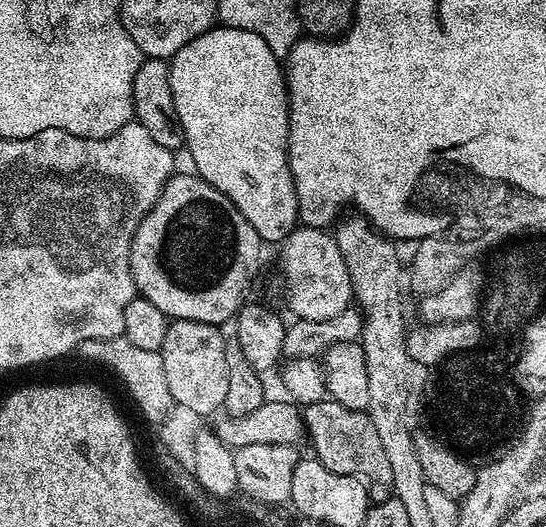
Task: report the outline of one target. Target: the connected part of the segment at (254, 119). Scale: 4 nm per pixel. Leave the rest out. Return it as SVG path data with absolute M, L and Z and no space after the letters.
M224 26L208 28L199 38L187 42L183 50L176 52L169 60L169 73L171 74L171 98L175 102L175 114L181 123L185 135L184 147L189 148L189 156L193 159L196 175L201 176L215 186L226 198L236 206L239 214L251 222L251 226L261 235L262 241L276 240L282 242L298 227L297 189L289 165L289 90L285 87L285 74L282 61L275 54L271 54L271 46L259 38L259 34L251 34L251 30L235 30Z

